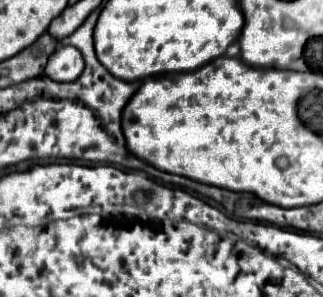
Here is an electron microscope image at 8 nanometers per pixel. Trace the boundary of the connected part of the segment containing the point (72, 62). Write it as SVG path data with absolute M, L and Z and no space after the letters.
M61 47L55 51L55 55L49 57L45 75L57 83L65 83L65 81L77 81L83 69L85 61L75 47Z

